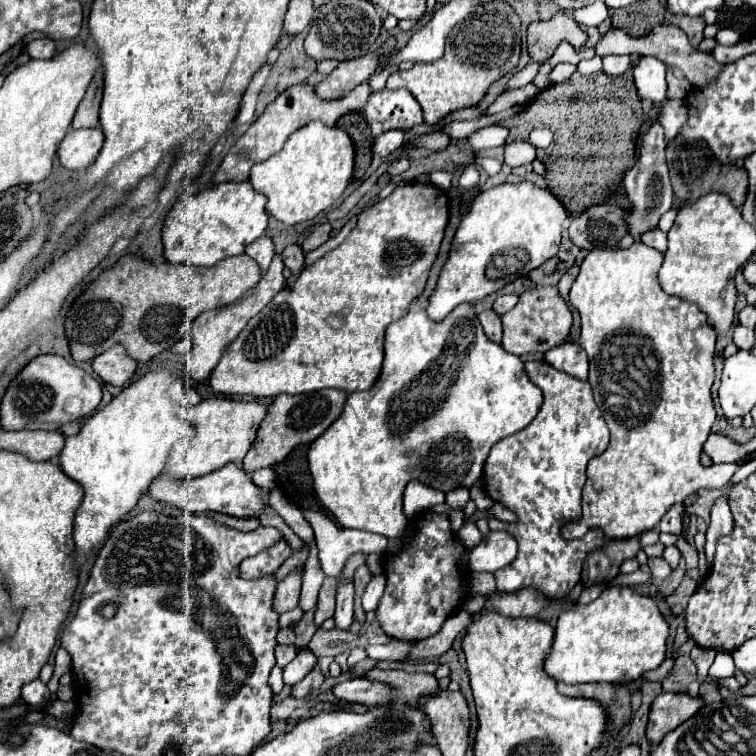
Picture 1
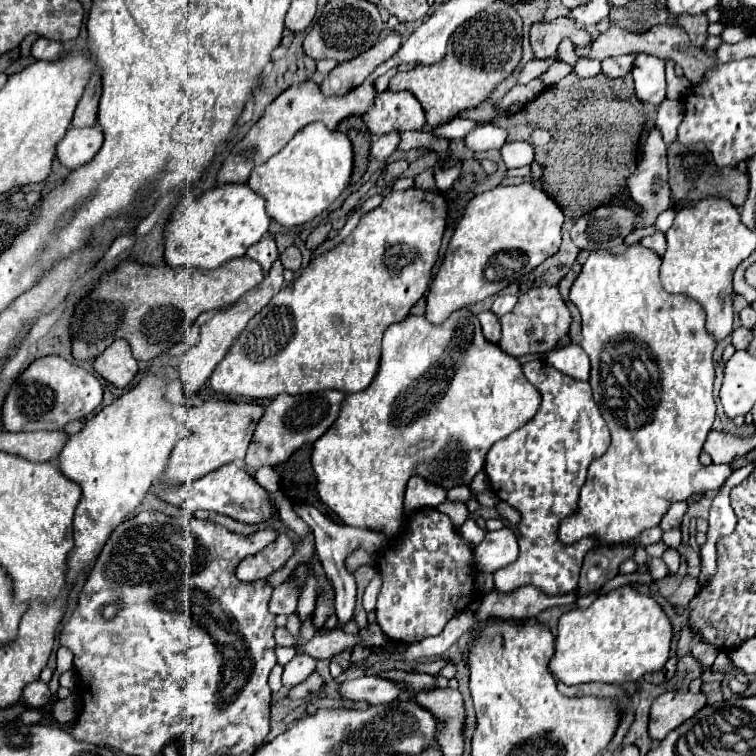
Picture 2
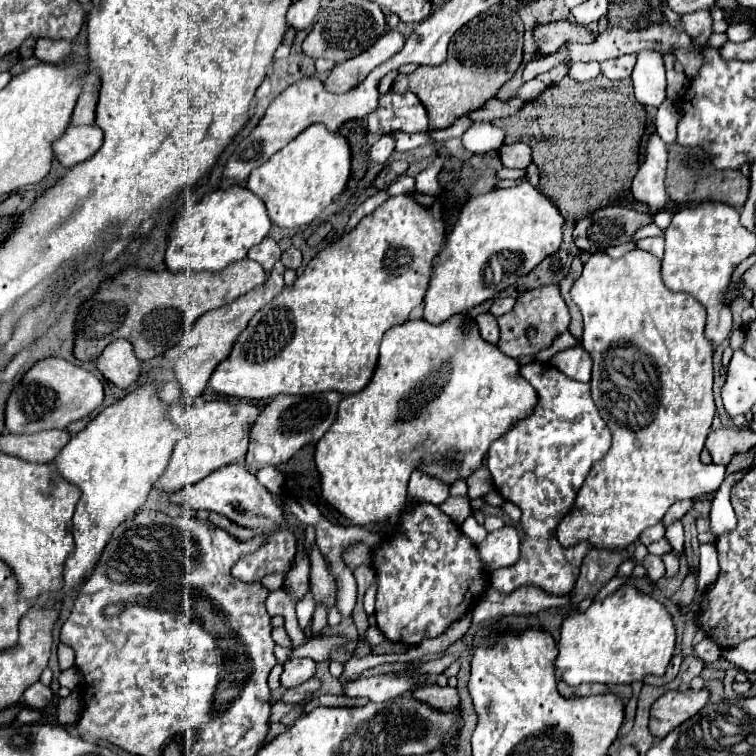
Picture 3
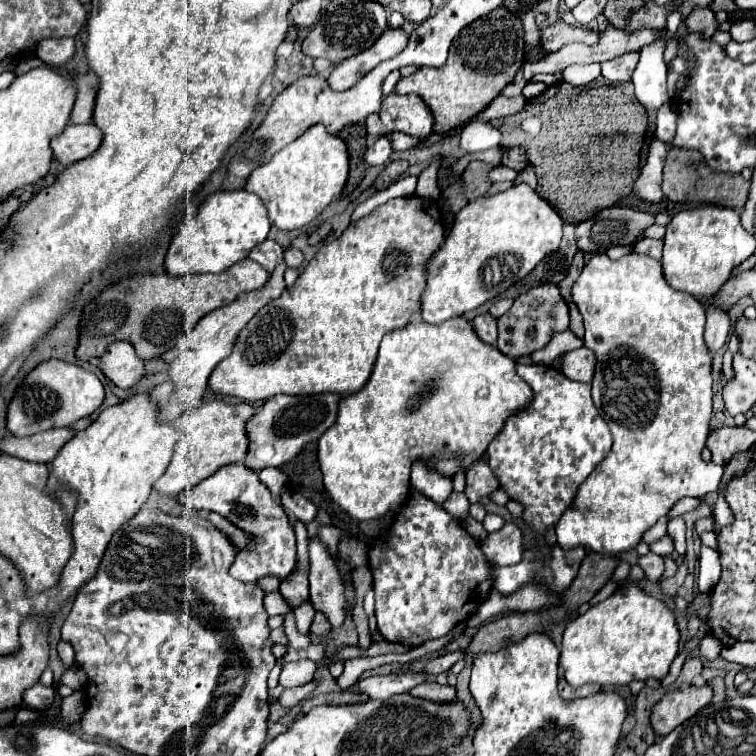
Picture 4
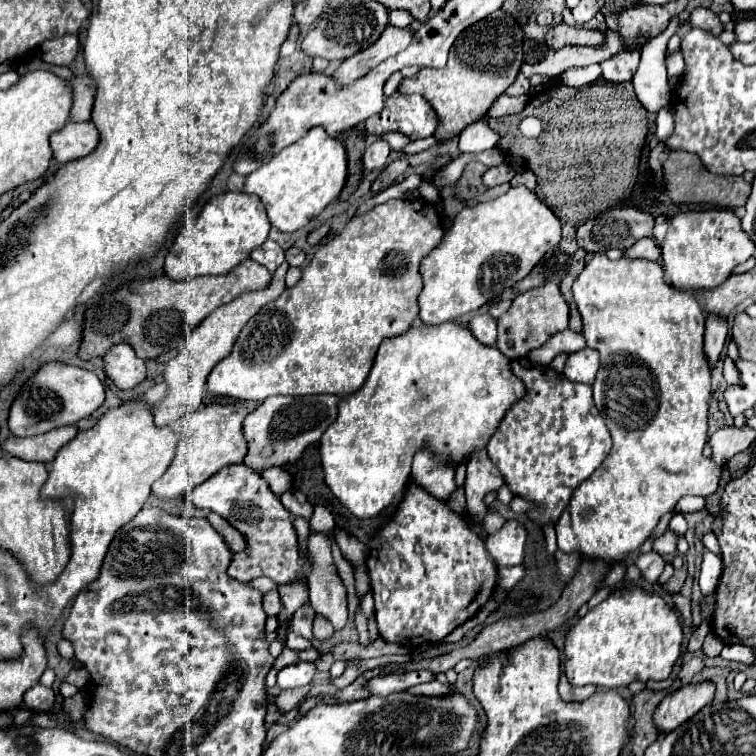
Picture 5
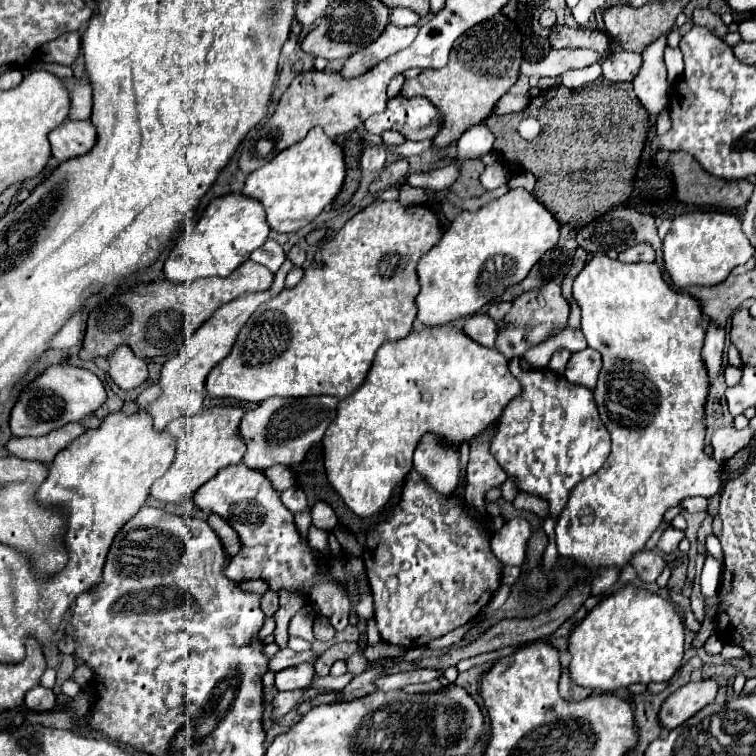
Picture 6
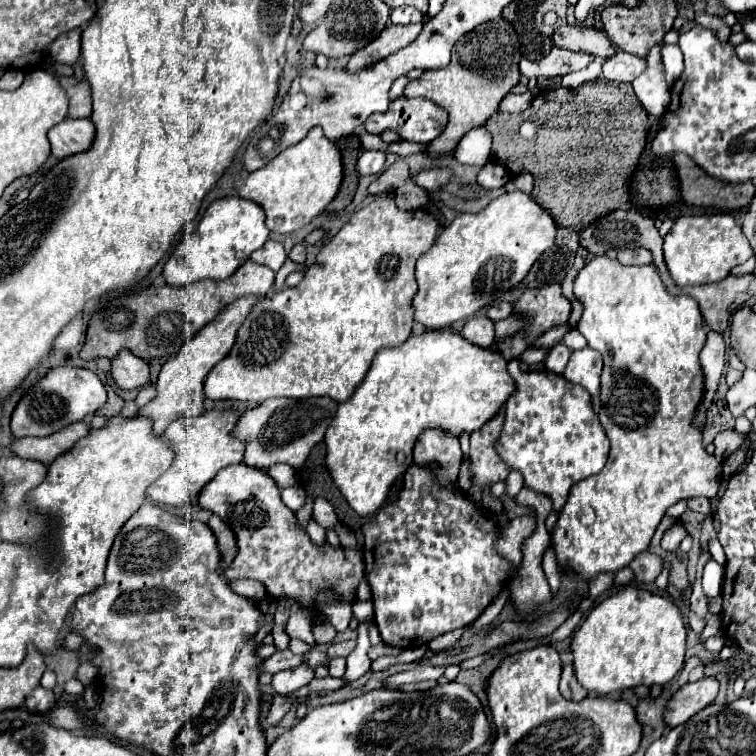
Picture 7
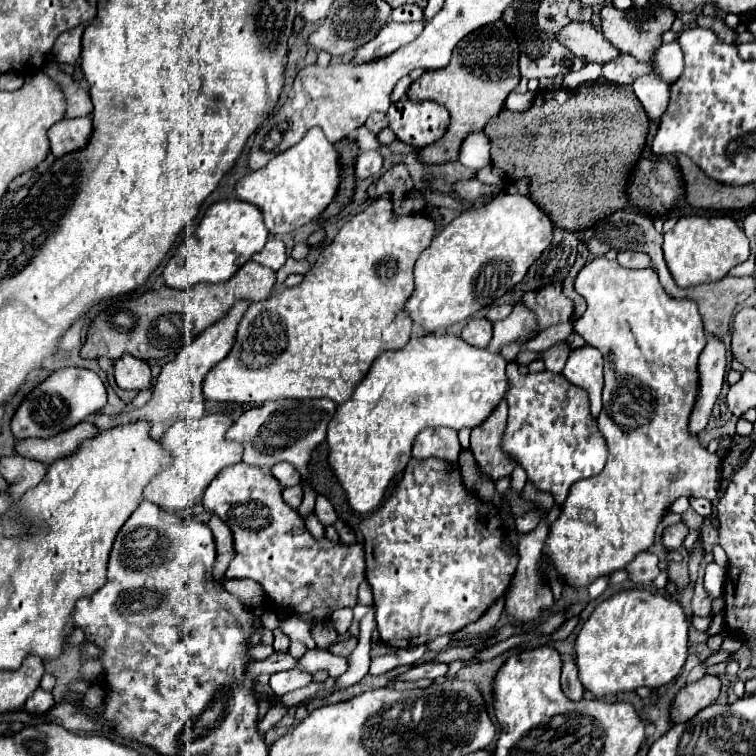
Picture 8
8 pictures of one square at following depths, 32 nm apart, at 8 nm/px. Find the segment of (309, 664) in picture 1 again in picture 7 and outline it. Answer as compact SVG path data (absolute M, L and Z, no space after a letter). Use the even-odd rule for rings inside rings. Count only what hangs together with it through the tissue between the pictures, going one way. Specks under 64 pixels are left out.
M300 664L298 668L292 670L282 670L278 674L274 674L272 680L272 688L278 694L290 694L302 686L306 686L310 680L314 678L314 670L308 664Z

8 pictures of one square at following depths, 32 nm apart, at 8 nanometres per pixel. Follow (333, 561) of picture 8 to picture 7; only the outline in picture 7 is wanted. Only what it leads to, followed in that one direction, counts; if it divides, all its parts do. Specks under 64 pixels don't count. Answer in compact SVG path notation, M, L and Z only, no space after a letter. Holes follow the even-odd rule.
M242 462L224 468L224 472L218 472L214 480L202 488L198 504L208 512L218 514L236 532L238 554L224 572L228 580L260 580L268 594L276 598L292 596L302 608L312 608L316 614L316 594L320 588L332 588L342 600L354 602L356 586L364 580L360 548L332 548L330 544L324 544L322 548L314 546L308 534L298 526L296 514L280 500L280 490L266 472L248 468Z

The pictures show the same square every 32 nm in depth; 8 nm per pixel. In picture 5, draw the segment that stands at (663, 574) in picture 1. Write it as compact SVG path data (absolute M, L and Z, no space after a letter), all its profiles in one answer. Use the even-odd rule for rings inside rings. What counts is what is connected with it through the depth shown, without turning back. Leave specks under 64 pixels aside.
M656 552L640 554L636 560L636 566L642 570L642 578L648 582L656 582L658 576L664 572L664 558Z

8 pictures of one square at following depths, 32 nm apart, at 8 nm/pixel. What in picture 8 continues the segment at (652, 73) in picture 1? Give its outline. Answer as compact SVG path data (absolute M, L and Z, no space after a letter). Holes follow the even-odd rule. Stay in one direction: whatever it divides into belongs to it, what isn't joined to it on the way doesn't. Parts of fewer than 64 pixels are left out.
M654 56L650 58L650 66L652 70L640 78L636 78L632 82L634 94L638 96L638 100L642 102L646 114L652 120L658 120L664 110L668 108L668 100L670 100L670 86L664 84L664 80L654 72Z

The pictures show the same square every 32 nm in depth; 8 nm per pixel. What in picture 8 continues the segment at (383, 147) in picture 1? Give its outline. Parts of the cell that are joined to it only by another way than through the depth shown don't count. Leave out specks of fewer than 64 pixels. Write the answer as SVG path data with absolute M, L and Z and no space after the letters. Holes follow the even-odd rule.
M362 152L358 158L356 158L356 180L366 180L366 178L372 178L380 172L382 168L382 154L380 152Z

